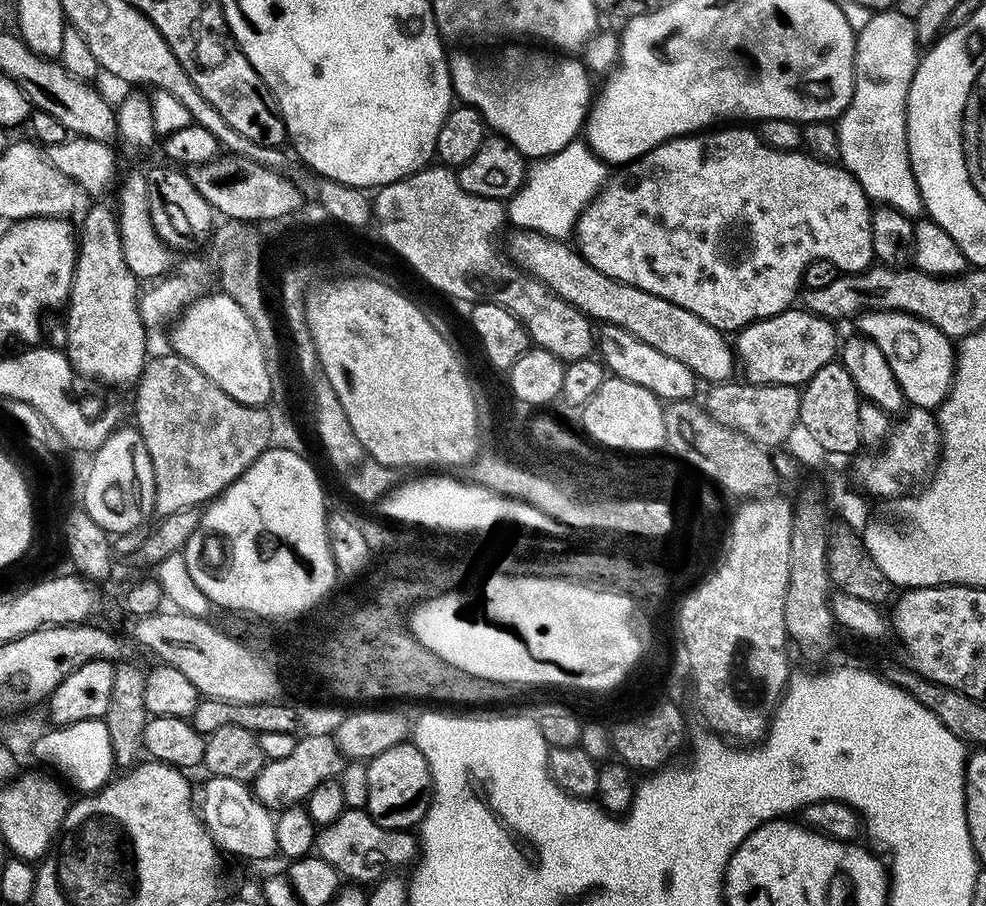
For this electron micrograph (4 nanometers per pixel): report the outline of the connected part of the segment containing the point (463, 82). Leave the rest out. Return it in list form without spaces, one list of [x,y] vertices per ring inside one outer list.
[[[464,52],[458,53],[456,57],[453,55],[450,60],[455,99],[461,105],[480,111],[485,125],[495,135],[505,136],[524,157],[533,161],[558,154],[569,142],[577,139],[588,119],[588,110],[594,100],[593,77],[585,68],[583,59],[573,58],[568,54],[548,55],[552,56],[543,56],[540,52],[520,52],[513,60],[506,61],[505,70],[516,71],[520,76],[500,76],[498,69],[483,68],[474,57],[467,56]]]

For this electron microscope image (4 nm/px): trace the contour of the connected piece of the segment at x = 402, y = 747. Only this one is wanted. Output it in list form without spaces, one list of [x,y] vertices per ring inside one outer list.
[[[405,742],[382,750],[373,760],[367,761],[369,776],[369,800],[366,810],[378,822],[378,826],[412,830],[419,825],[432,802],[432,775],[426,758],[415,744]]]

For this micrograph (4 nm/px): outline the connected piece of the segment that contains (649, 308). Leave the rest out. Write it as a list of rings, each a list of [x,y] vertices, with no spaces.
[[[525,228],[510,232],[507,233],[506,252],[512,263],[535,280],[541,280],[551,292],[570,302],[585,316],[618,326],[634,334],[634,338],[642,338],[646,346],[654,346],[654,350],[662,350],[662,354],[682,362],[682,366],[690,366],[701,381],[728,382],[733,379],[732,371],[737,371],[738,361],[729,337],[710,326],[710,322],[698,318],[698,314],[690,314],[690,310],[682,310],[682,306],[658,298],[658,294],[638,290],[638,286],[630,286],[630,282],[618,282],[618,278],[594,270],[594,266],[587,264],[579,251],[563,239]]]

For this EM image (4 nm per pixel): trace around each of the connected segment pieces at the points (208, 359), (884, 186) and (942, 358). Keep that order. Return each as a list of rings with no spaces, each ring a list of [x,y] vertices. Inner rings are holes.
[[[223,294],[202,295],[175,319],[170,330],[171,351],[196,366],[230,398],[256,408],[267,405],[273,399],[257,331],[233,298]]]
[[[898,10],[873,11],[870,23],[856,33],[856,81],[850,106],[836,124],[842,167],[862,186],[869,201],[919,217],[924,203],[908,157],[906,110],[910,82],[918,63],[916,21]]]
[[[862,312],[855,317],[859,335],[869,336],[874,342],[878,342],[882,354],[886,354],[886,362],[890,362],[890,370],[894,370],[894,378],[898,378],[898,386],[902,386],[902,394],[905,401],[913,408],[939,409],[952,389],[952,375],[956,373],[956,348],[953,341],[942,330],[930,326],[917,316],[911,316],[905,312]]]

